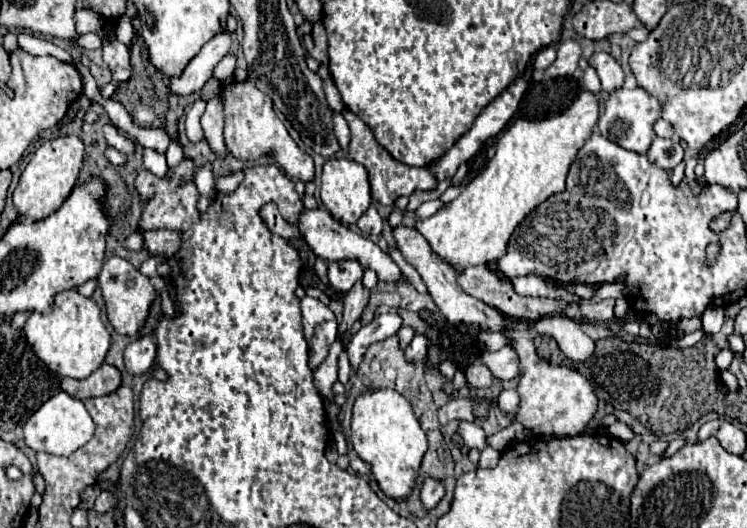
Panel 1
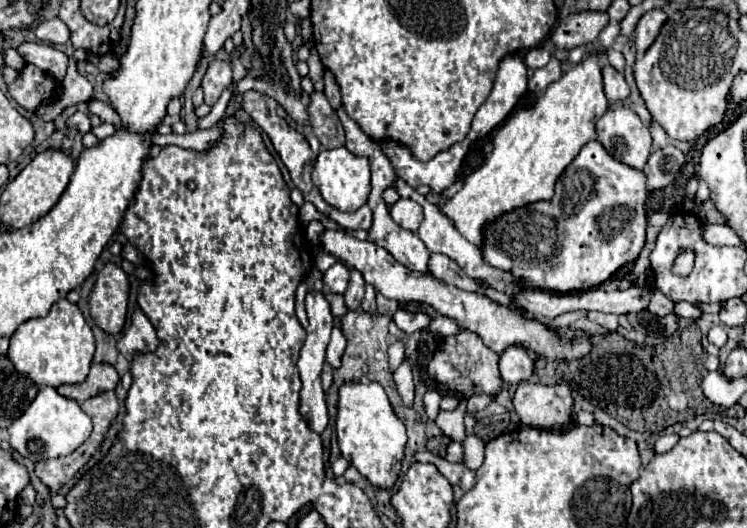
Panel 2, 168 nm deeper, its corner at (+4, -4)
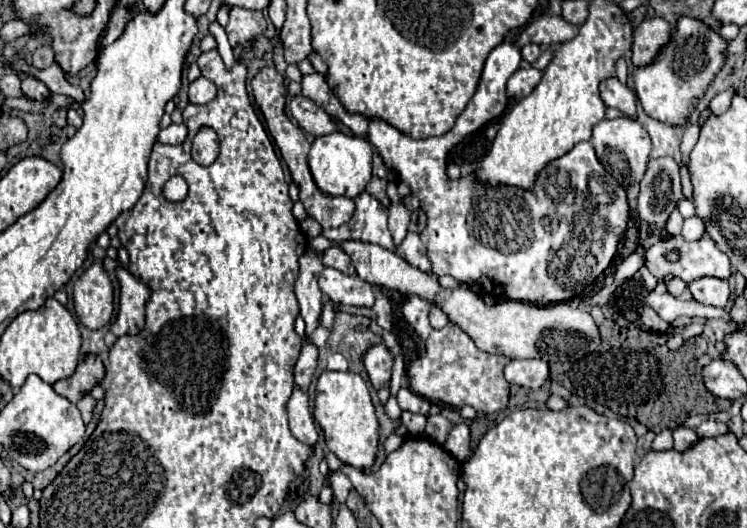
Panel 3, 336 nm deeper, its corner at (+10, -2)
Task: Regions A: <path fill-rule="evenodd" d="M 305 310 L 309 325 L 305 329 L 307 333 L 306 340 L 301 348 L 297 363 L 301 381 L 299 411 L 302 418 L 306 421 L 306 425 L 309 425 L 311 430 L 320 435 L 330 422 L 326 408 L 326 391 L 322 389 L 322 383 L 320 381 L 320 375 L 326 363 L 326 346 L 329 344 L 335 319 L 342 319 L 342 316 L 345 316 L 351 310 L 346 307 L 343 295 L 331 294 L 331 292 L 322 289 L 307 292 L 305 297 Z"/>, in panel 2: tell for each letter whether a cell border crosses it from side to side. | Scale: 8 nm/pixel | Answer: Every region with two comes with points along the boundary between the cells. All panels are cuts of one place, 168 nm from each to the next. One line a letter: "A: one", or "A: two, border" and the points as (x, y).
A: two, border (324, 291), (325, 299), (329, 303), (330, 312), (335, 318)

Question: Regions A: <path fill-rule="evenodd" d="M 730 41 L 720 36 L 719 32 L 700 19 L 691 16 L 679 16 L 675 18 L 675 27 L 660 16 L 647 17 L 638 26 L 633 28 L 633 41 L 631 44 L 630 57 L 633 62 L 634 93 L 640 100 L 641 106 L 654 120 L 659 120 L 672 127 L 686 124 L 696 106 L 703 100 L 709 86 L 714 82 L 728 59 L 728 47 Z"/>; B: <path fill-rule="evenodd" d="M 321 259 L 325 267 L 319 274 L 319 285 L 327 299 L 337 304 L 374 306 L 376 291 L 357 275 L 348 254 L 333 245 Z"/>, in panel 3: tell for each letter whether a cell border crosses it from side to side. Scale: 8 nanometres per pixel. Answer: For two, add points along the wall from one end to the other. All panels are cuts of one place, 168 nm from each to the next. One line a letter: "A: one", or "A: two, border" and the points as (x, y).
A: two, border (674, 28), (668, 40), (656, 52), (652, 61), (634, 68)
B: two, border (325, 266), (330, 265), (348, 275), (356, 275)

